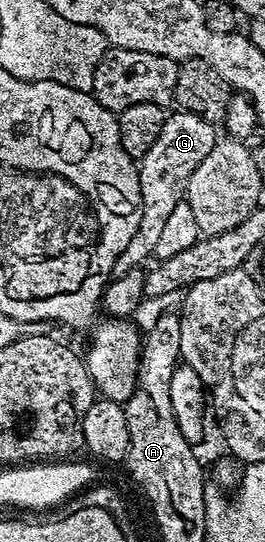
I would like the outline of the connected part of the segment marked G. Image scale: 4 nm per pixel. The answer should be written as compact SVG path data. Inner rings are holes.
M175 109L168 114L165 125L161 125L157 141L153 141L153 145L149 145L149 153L145 153L143 158L138 160L139 184L143 198L141 221L137 225L137 233L133 233L129 245L125 245L121 257L117 257L111 270L112 276L129 273L129 269L146 264L146 259L150 260L154 256L157 241L165 230L165 224L169 222L169 216L179 203L184 202L189 177L193 177L197 165L201 165L201 161L205 161L205 157L209 157L215 147L215 131L216 124L188 111Z

